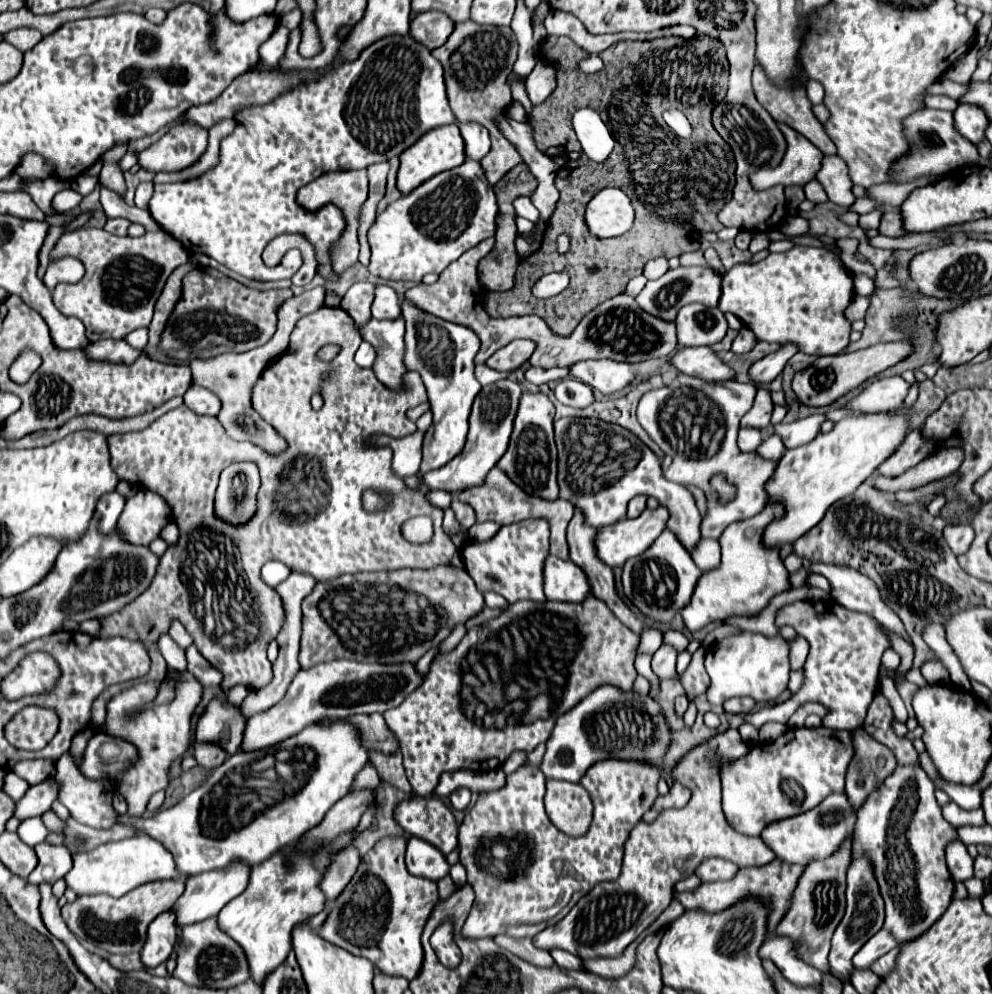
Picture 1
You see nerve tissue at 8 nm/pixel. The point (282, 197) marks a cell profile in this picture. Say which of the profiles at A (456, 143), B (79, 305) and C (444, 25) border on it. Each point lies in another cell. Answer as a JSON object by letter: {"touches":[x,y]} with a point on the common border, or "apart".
{"A":{"touches":[425,133]},"B":{"touches":[175,238]},"C":{"touches":[420,41]}}

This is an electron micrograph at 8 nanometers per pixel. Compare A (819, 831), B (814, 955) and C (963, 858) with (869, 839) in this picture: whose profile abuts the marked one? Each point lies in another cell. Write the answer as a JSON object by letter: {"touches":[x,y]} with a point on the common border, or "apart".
{"A":{"touches":[854,826]},"B":{"touches":[851,848]},"C":{"touches":[946,860]}}

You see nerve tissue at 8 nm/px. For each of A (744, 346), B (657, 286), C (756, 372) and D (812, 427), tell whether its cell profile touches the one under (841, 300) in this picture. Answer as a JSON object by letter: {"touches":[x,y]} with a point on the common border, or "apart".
{"A":{"touches":[751,331]},"B":{"touches":[721,290]},"C":{"touches":[793,342]},"D":"apart"}

